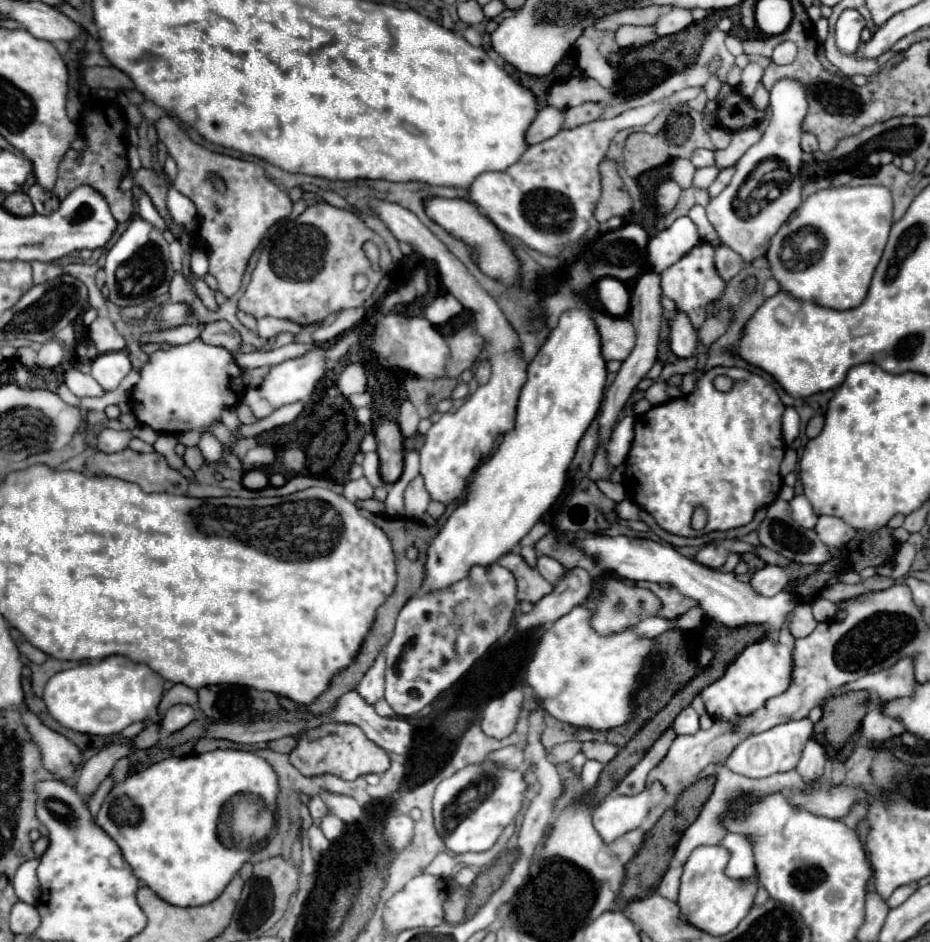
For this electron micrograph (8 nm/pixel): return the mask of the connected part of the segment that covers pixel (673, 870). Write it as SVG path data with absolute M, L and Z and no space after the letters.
M674 865L666 871L666 875L662 877L662 883L658 885L658 893L666 899L672 899L676 901L678 899L678 887L680 887L680 875L682 875L682 867L680 865Z

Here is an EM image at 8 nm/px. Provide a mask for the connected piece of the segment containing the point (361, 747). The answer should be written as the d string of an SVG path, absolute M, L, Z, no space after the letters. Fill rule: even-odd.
M322 723L314 729L308 729L298 735L296 747L290 751L290 763L304 775L304 777L318 777L318 775L336 775L344 781L354 781L366 773L384 773L390 767L390 757L368 741L366 733L358 725L350 723Z

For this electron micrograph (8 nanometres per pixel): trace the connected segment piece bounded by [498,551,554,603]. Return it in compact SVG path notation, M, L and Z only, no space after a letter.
M510 551L510 553L502 555L498 559L498 563L502 567L506 567L508 571L512 571L512 575L516 577L516 581L518 581L518 601L536 603L554 589L554 585L548 583L536 569L532 569L520 553Z

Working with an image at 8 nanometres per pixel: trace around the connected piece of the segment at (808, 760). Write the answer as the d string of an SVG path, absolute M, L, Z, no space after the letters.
M810 735L796 771L802 775L802 779L806 783L818 781L822 777L822 771L824 771L824 761L826 761L824 745L820 743L820 739L816 735Z

